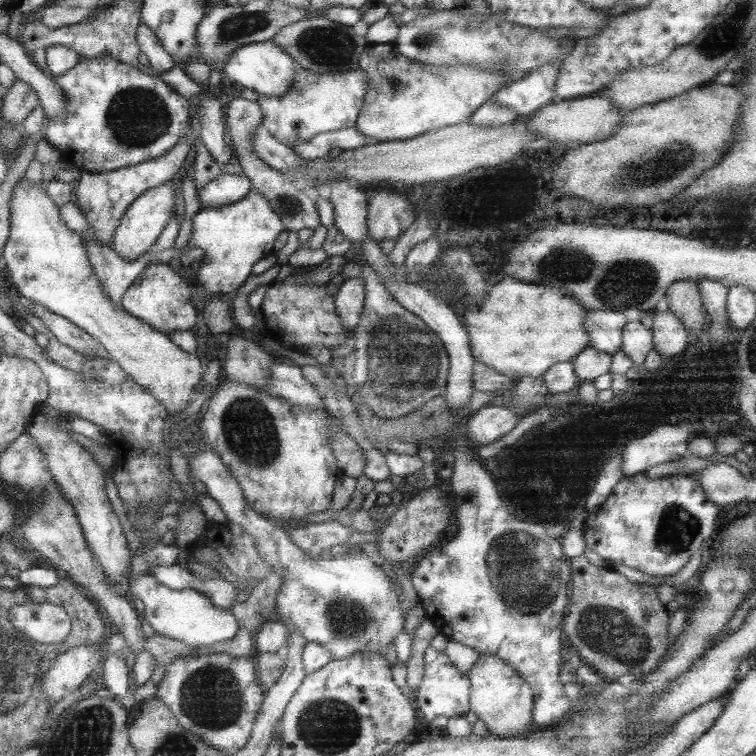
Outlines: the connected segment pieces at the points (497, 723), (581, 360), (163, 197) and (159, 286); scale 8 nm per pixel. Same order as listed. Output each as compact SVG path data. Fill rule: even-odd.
M480 654L474 666L468 672L470 679L469 707L484 724L489 732L500 738L516 738L517 736L526 736L532 732L534 694L530 684L512 666L508 666L504 660L496 656Z
M587 347L576 355L571 362L578 380L593 382L598 376L609 372L612 364L612 354Z
M173 182L162 184L162 186L146 192L135 203L132 203L128 214L124 215L120 230L116 231L113 247L117 253L122 254L126 260L135 261L155 247L164 229L176 215L176 188L181 190L180 186Z
M154 263L138 278L122 301L134 316L148 321L152 327L170 334L172 331L190 331L198 324L202 311L192 300L192 288L182 271L176 272L168 263Z

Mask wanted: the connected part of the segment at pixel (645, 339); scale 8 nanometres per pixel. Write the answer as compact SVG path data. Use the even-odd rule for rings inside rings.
M628 321L621 336L621 351L632 359L632 364L641 366L652 349L652 331L642 325L641 321Z

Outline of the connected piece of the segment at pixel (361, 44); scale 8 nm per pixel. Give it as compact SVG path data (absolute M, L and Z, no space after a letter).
M325 17L311 18L286 26L275 38L281 48L287 50L304 68L324 74L345 74L361 67L361 57L371 46L367 40L369 29L365 21L356 26L345 26Z

